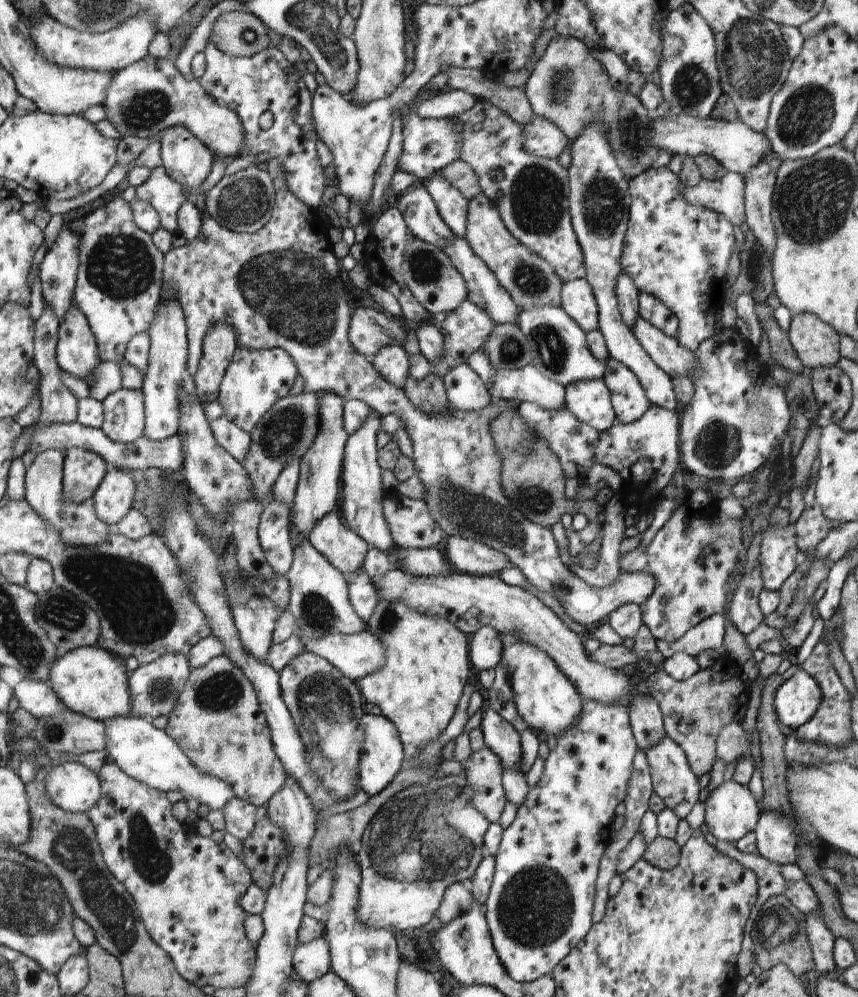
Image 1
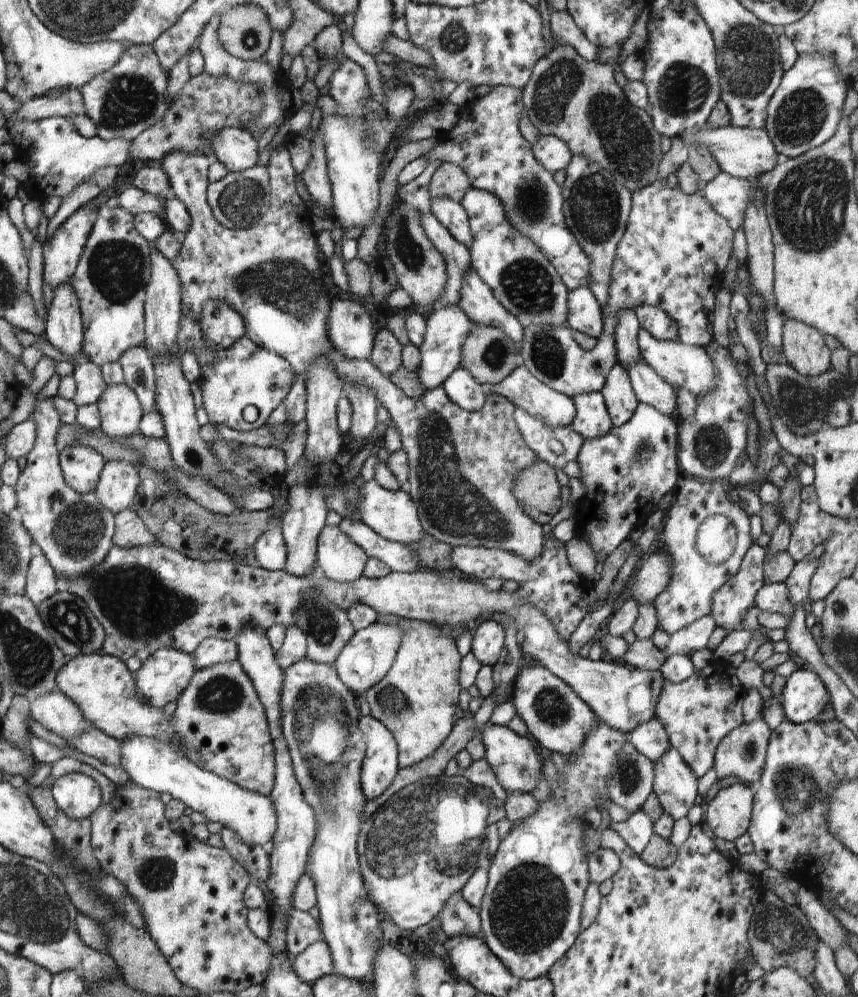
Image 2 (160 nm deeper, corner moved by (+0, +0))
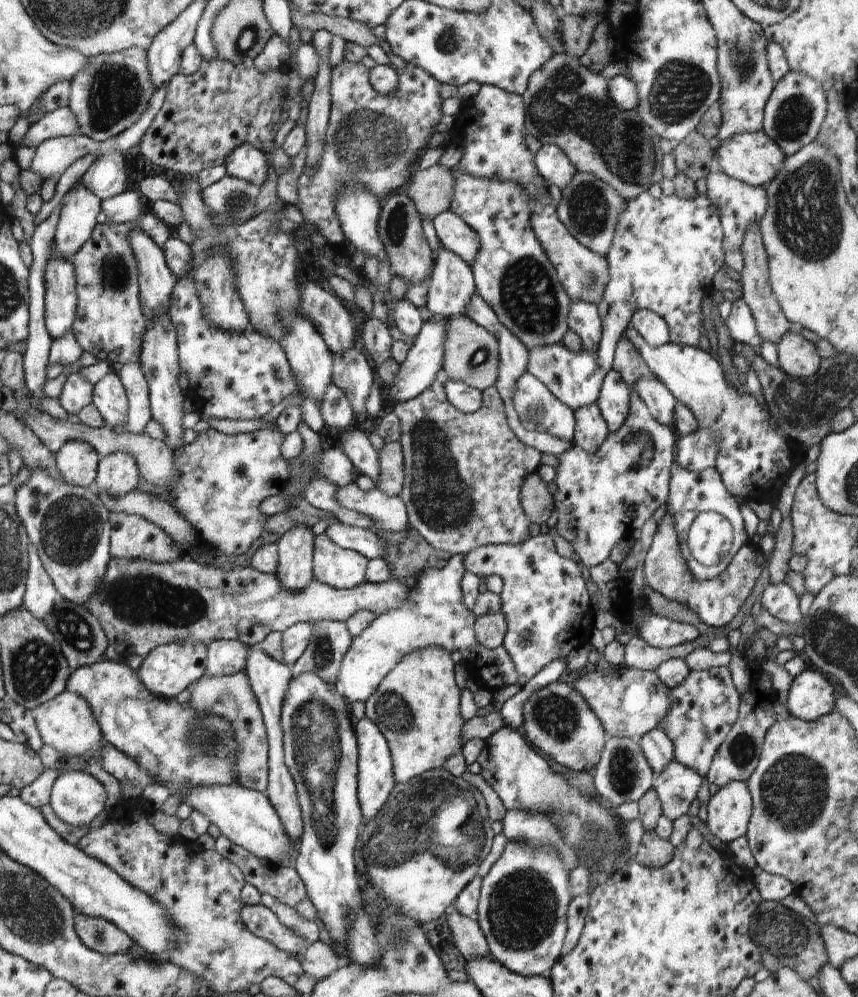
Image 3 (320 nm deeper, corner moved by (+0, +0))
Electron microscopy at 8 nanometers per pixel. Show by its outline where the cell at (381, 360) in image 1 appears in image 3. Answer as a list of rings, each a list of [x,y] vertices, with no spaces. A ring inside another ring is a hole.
[[[370,316],[362,326],[362,340],[364,348],[369,351],[370,360],[379,365],[384,359],[390,358],[391,344],[394,342],[388,333],[387,326],[377,318]]]

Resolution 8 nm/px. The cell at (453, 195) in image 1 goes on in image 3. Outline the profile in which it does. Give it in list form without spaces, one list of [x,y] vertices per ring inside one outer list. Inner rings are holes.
[[[450,210],[441,212],[432,220],[432,224],[442,247],[458,254],[470,266],[475,263],[482,245],[479,233],[471,225]]]

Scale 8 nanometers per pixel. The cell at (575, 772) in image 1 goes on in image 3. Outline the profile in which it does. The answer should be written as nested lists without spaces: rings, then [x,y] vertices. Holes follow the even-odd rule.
[[[508,841],[502,854],[497,858],[497,861],[492,865],[492,868],[488,871],[488,874],[482,879],[481,891],[479,894],[479,901],[477,904],[478,922],[480,928],[487,938],[489,946],[490,956],[499,961],[500,964],[511,969],[512,972],[520,973],[522,976],[531,977],[534,975],[545,976],[548,975],[551,968],[558,962],[561,954],[563,944],[568,934],[568,908],[570,908],[572,896],[570,892],[570,871],[567,871],[563,867],[562,859],[559,857],[559,853],[555,852],[555,849],[550,847],[540,847],[539,849],[533,849],[530,845],[519,843],[516,841]]]

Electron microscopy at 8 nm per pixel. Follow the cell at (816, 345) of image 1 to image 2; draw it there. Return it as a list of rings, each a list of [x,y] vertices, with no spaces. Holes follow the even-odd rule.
[[[786,319],[782,341],[783,359],[799,374],[819,378],[831,370],[832,352],[814,326]]]

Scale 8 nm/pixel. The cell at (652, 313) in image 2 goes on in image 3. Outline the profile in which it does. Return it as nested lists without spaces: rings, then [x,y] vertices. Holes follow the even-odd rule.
[[[636,310],[630,326],[639,332],[649,345],[662,346],[671,340],[668,324],[654,311]]]

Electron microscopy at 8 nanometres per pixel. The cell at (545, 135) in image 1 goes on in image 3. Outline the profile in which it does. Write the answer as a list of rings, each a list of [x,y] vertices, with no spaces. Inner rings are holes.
[[[542,145],[540,147],[540,150],[534,155],[535,164],[539,169],[540,176],[542,176],[546,184],[554,184],[554,186],[558,186],[558,188],[560,188],[560,190],[562,191],[563,188],[566,188],[568,186],[568,183],[570,183],[574,178],[577,168],[568,158],[563,149],[561,149],[558,145]]]

